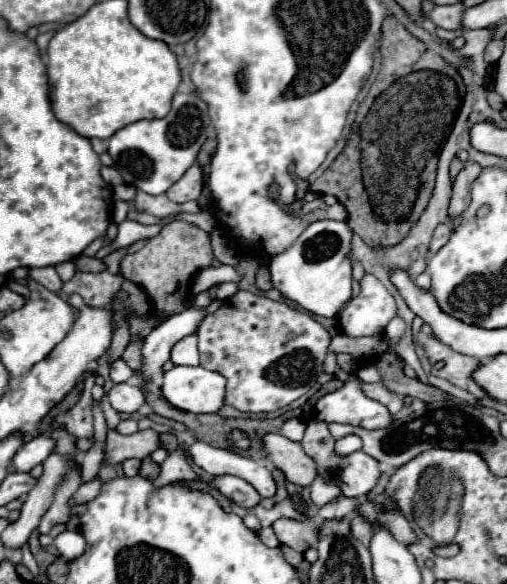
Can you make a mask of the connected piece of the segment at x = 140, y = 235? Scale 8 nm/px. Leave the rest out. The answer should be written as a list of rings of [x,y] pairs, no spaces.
[[[126,219],[126,221],[122,221],[122,223],[118,225],[118,235],[116,235],[114,243],[100,249],[95,257],[103,259],[116,249],[128,247],[128,245],[140,241],[140,239],[154,237],[158,231],[160,231],[160,225],[142,225],[142,223],[138,223],[138,221],[128,221],[128,219]]]

